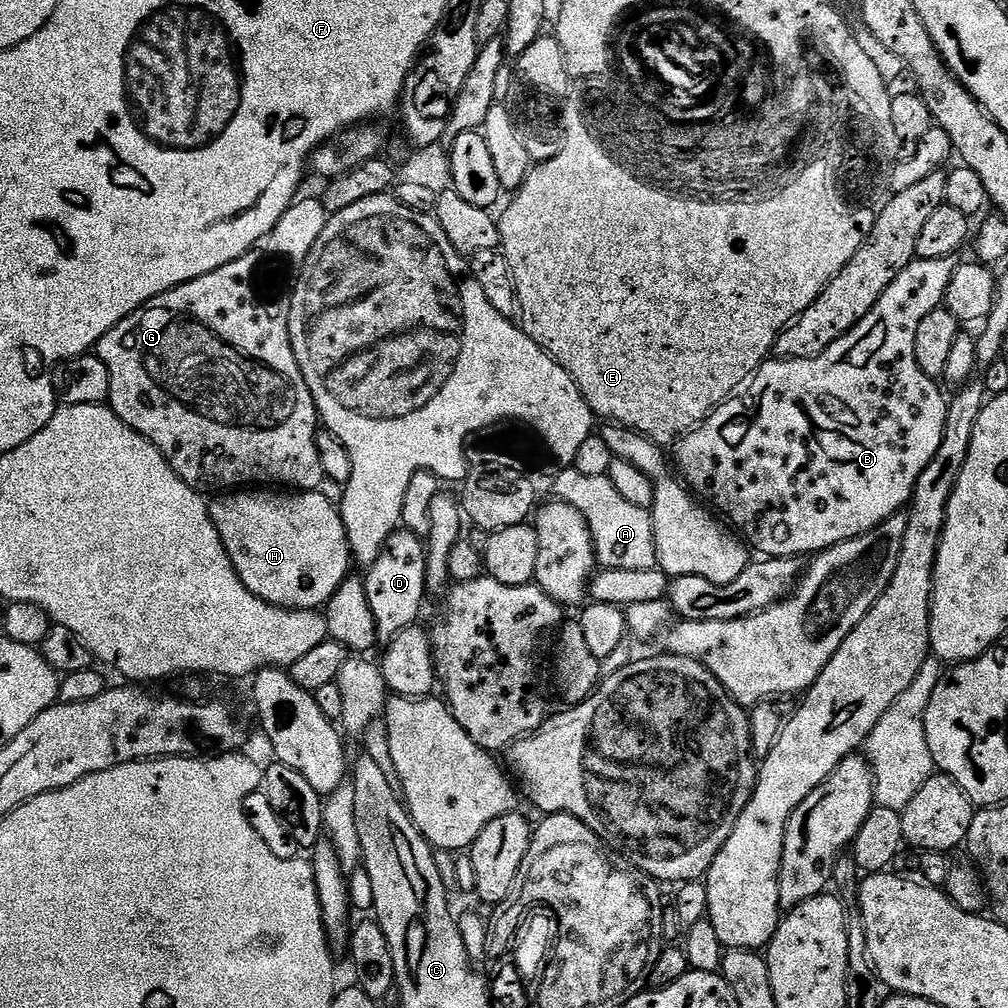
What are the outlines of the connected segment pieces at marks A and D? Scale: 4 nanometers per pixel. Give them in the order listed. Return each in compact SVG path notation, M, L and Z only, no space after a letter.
M568 466L557 474L552 488L556 491L555 499L559 503L567 504L568 507L573 508L588 523L588 529L596 547L596 559L604 568L646 570L647 568L657 567L651 511L642 506L633 506L631 502L626 502L626 498L622 498L622 494L618 494L618 490L614 490L614 482L610 482L608 475L582 474L574 466Z
M407 530L393 532L378 562L367 569L362 580L376 622L376 638L381 645L388 645L391 640L398 638L398 634L402 634L402 630L413 627L419 621L416 619L424 608L424 596L428 592L427 573L425 541Z

